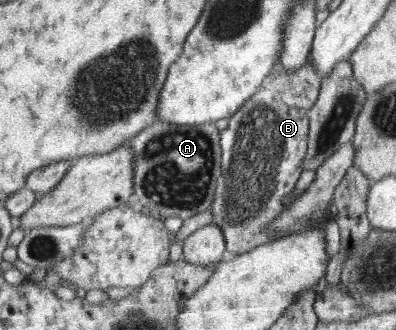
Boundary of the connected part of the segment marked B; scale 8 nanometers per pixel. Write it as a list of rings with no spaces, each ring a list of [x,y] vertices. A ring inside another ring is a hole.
[[[311,58],[295,72],[281,71],[279,75],[269,76],[259,92],[229,118],[228,127],[221,131],[224,173],[210,210],[213,215],[211,223],[221,228],[228,242],[228,256],[246,254],[323,222],[325,212],[317,210],[316,214],[296,222],[294,226],[267,230],[299,198],[297,184],[305,170],[303,162],[309,146],[309,111],[319,99],[322,79]],[[287,196],[293,200],[285,202]]]

